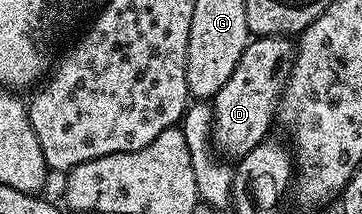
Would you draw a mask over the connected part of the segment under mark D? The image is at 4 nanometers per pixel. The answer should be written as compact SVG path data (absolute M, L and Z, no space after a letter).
M260 35L252 38L241 53L241 61L237 61L237 69L221 85L213 100L213 146L216 152L228 160L238 161L245 153L249 153L258 143L268 138L271 122L277 119L277 104L283 96L283 90L291 76L291 66L295 64L296 44L290 38L281 35Z

